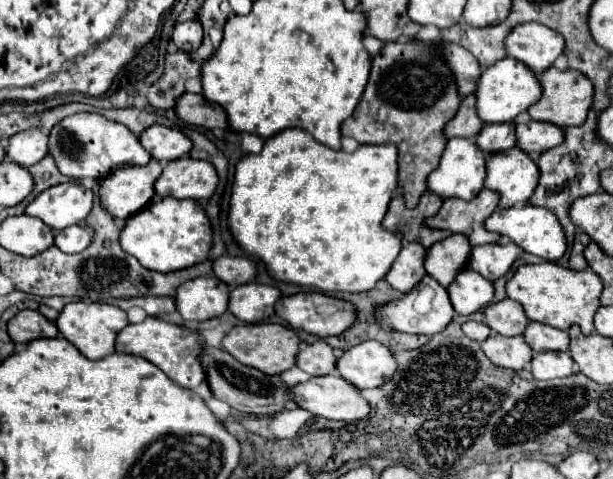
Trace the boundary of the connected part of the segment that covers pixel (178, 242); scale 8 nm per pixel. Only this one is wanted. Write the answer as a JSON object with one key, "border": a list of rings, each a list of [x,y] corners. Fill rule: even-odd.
{"border":[[[174,197],[150,201],[148,207],[128,217],[126,227],[120,233],[120,247],[126,253],[134,255],[142,267],[162,273],[202,263],[208,257],[210,245],[212,231],[204,209],[196,201],[180,201]]]}

